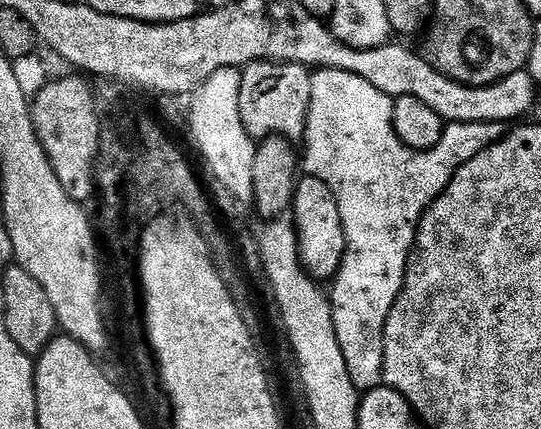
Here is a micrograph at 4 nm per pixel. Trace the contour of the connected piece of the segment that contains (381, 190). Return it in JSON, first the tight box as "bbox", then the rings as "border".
{"bbox":[301,68,505,394],"border":[[[319,68],[311,77],[311,105],[307,111],[305,133],[307,149],[301,152],[301,168],[306,175],[321,178],[321,182],[333,190],[341,210],[347,249],[339,273],[333,277],[330,285],[329,299],[341,354],[345,356],[353,386],[363,394],[383,384],[385,322],[389,318],[389,310],[393,310],[393,302],[397,302],[403,289],[407,260],[411,256],[411,247],[415,244],[421,218],[427,213],[428,206],[447,189],[462,164],[481,154],[481,150],[495,144],[505,135],[504,125],[499,122],[482,120],[464,124],[448,123],[437,146],[428,152],[418,152],[415,148],[405,146],[405,142],[401,142],[395,133],[394,109],[392,97],[386,96],[377,90],[377,86],[365,82],[365,78],[352,72],[340,68]]]}

